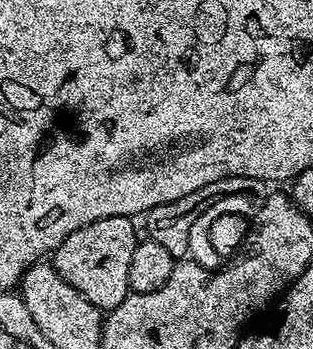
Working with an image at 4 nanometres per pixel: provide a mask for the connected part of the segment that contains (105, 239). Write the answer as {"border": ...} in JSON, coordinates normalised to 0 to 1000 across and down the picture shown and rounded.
{"border":[[[361,616],[268,656],[243,656],[166,722],[166,759],[185,774],[185,791],[230,828],[243,828],[272,857],[294,862],[313,888],[345,897],[383,874],[419,842],[409,817],[409,759],[422,751],[422,713],[447,691],[447,673],[428,665],[431,630],[409,616]]]}

